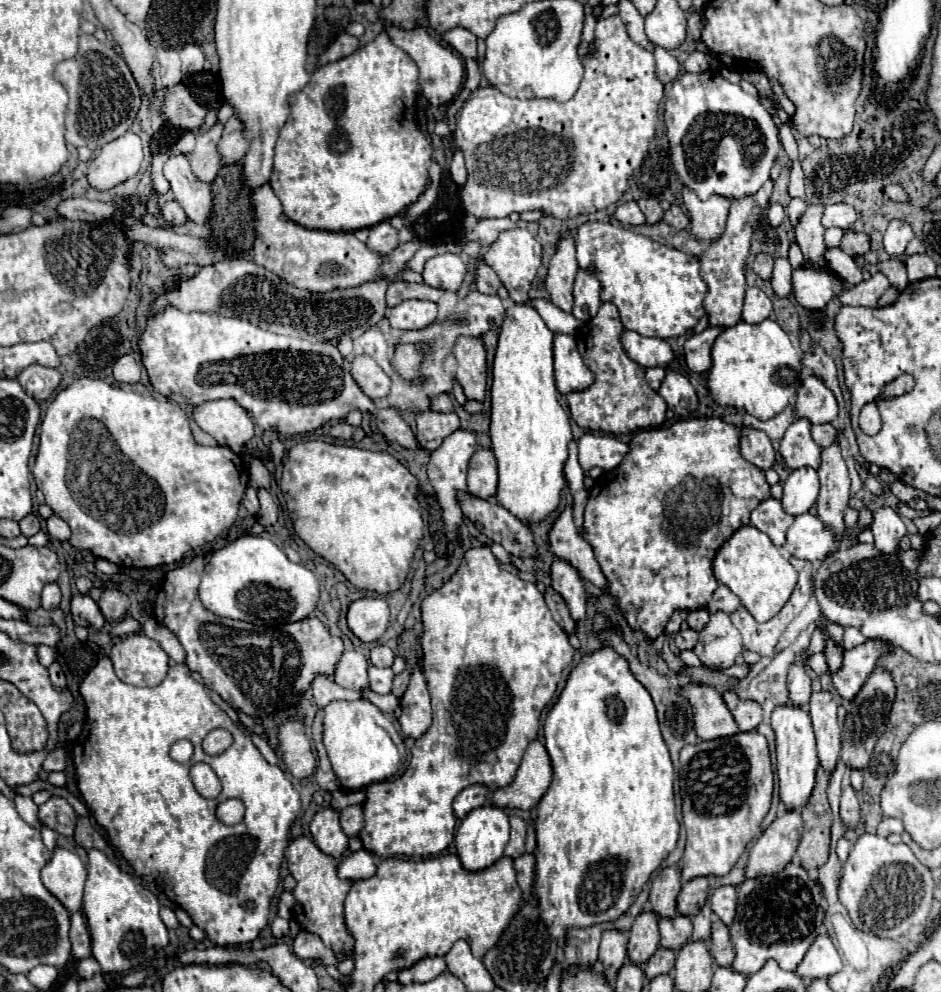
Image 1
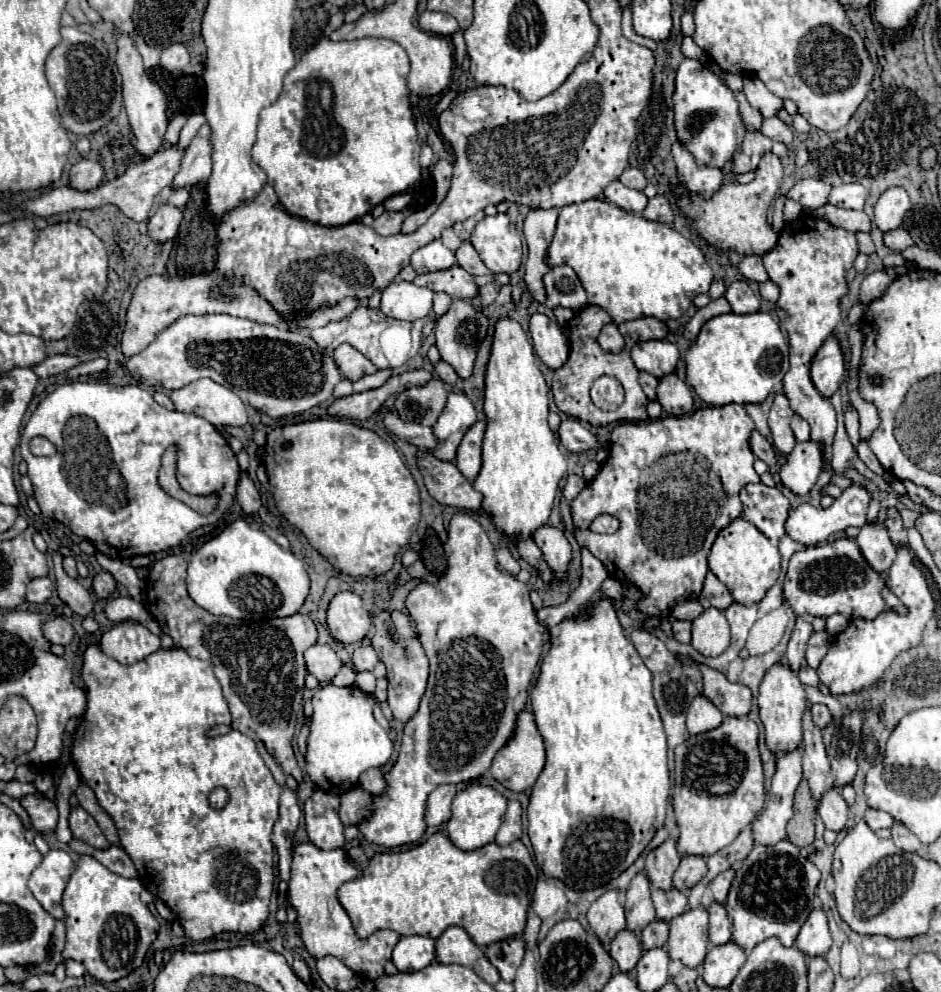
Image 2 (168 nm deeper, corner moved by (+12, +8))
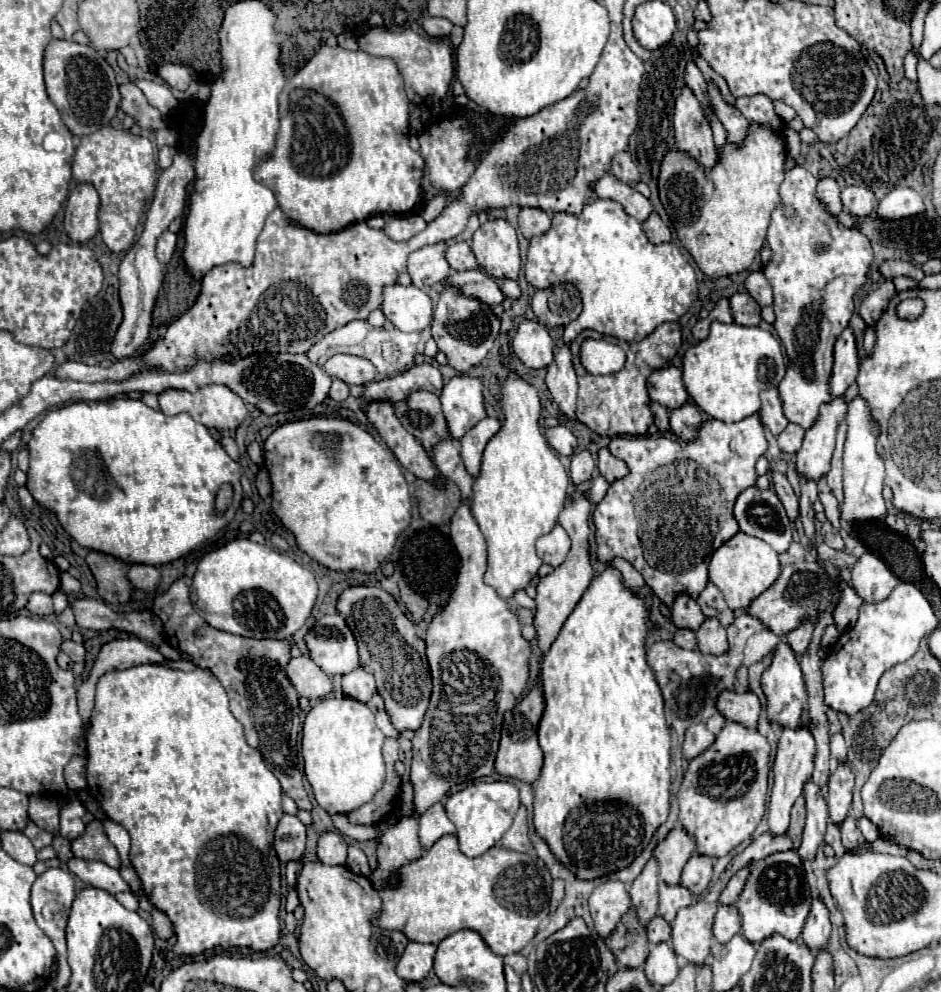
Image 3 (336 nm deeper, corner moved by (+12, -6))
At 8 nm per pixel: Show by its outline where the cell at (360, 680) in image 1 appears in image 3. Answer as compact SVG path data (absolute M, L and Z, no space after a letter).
M308 656L292 658L286 674L288 678L292 678L292 684L296 686L298 694L306 696L308 700L320 700L332 692L332 676L328 676Z

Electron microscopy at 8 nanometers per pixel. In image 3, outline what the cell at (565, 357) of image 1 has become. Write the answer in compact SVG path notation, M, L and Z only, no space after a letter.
M524 320L514 336L514 352L528 368L548 368L554 362L554 342L544 324Z

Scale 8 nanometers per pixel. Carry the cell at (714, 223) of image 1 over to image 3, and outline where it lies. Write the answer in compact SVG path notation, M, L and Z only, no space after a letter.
M684 88L682 96L676 100L674 110L674 136L676 148L688 154L698 166L712 170L716 166L716 146L712 140L712 130L704 112L694 98L694 94Z

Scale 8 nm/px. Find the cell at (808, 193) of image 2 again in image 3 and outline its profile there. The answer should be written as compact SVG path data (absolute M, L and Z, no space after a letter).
M822 178L816 188L816 198L820 204L832 214L838 216L842 212L842 202L840 202L840 186L834 178Z

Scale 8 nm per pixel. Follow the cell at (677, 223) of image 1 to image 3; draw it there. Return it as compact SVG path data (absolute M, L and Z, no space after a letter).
M652 212L650 218L642 224L642 230L646 234L646 238L654 244L662 244L662 242L668 242L670 240L670 230L668 226L660 220L658 212Z

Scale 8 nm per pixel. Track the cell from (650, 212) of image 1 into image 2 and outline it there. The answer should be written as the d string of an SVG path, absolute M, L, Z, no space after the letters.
M628 166L628 168L622 172L620 182L626 184L628 188L638 188L638 190L644 190L644 186L646 186L644 172L640 172L640 168L632 168L632 166Z

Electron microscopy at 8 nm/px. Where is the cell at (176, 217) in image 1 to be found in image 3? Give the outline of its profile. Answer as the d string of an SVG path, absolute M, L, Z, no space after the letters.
M166 230L160 238L158 238L158 244L156 244L156 256L162 264L168 264L172 254L174 254L174 248L176 248L176 234L172 234L170 230Z

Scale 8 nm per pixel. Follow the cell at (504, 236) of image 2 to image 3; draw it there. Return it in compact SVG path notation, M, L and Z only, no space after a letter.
M506 220L482 224L472 240L478 264L496 280L516 280L520 272L520 250L516 230Z

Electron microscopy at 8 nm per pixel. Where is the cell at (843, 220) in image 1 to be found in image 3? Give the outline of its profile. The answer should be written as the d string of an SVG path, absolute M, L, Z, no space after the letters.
M848 186L842 190L842 204L848 214L864 218L876 208L878 200L874 198L874 192L864 186Z

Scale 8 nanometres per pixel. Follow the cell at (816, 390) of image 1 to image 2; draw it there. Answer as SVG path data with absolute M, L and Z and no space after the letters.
M832 334L812 360L812 382L822 396L830 398L842 384L846 374L844 354L838 338Z

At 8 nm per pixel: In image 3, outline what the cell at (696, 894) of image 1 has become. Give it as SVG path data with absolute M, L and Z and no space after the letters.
M692 856L684 870L682 870L682 878L680 878L680 886L688 888L694 896L702 894L712 878L712 860L708 856Z

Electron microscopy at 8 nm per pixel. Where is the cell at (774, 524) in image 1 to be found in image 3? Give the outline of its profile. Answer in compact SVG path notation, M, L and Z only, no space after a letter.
M750 486L744 490L736 500L734 516L744 534L764 540L776 552L788 550L794 524L788 520L784 506L772 488L760 490L758 486Z

